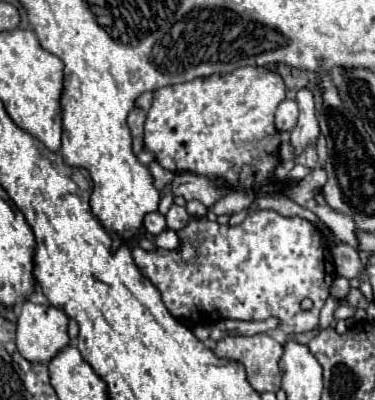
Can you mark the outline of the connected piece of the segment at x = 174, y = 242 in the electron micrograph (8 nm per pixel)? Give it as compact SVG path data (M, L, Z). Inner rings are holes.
M166 229L157 236L153 236L147 231L144 233L145 237L152 241L157 248L165 250L175 250L179 247L179 238L176 232Z

